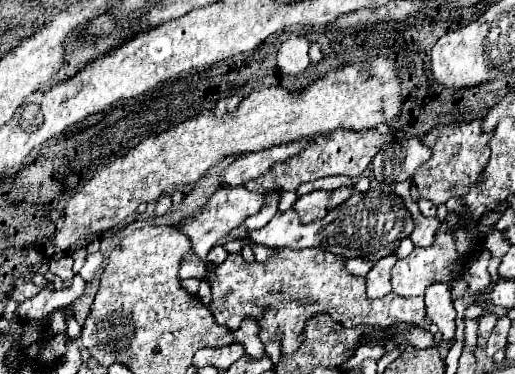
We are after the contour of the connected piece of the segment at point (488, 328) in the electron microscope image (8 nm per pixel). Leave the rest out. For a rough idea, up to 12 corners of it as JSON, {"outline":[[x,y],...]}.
{"outline":[[478,317],[478,347],[486,347],[498,317]]}

